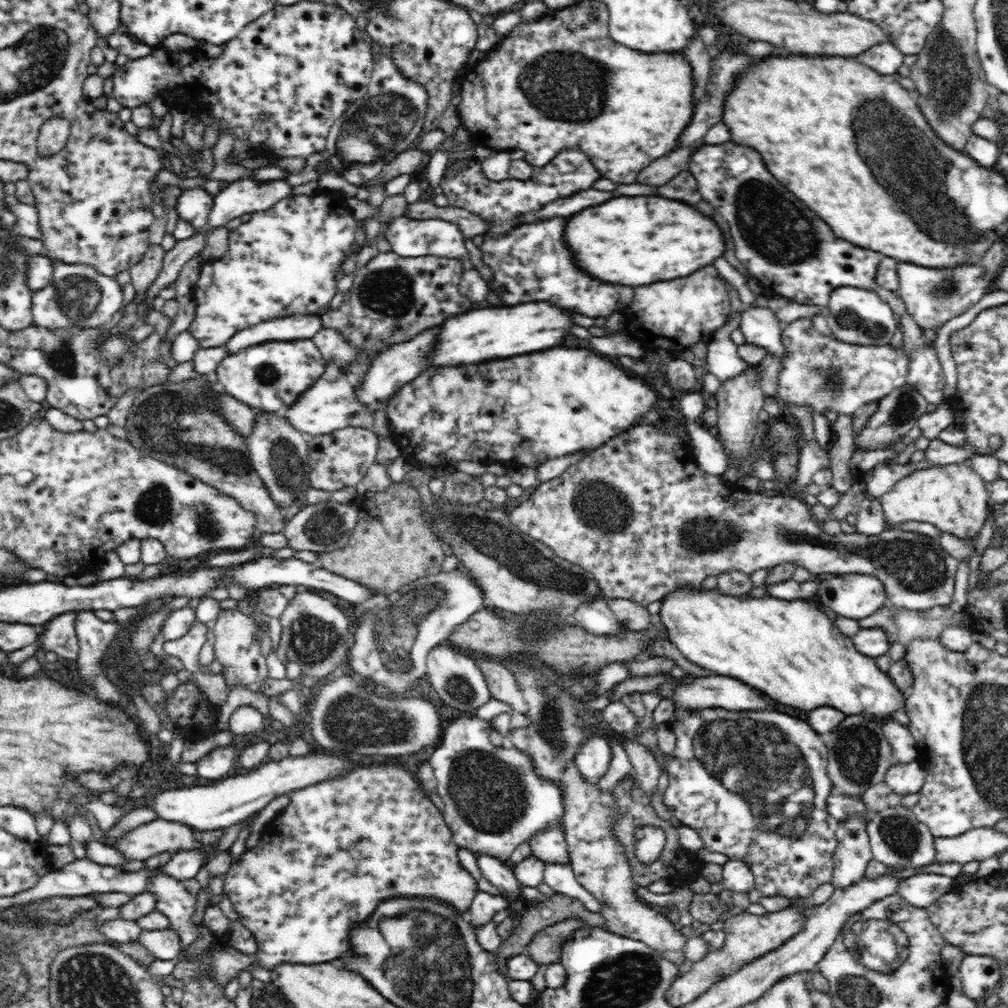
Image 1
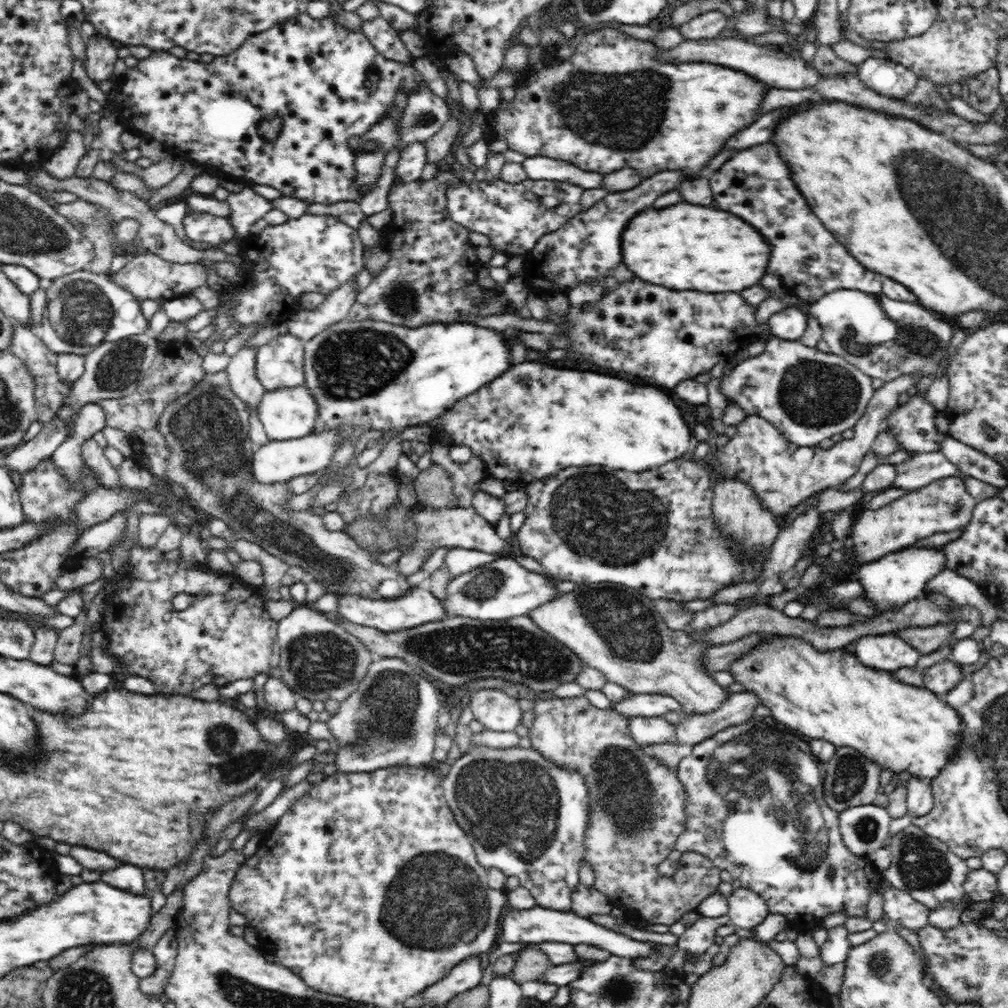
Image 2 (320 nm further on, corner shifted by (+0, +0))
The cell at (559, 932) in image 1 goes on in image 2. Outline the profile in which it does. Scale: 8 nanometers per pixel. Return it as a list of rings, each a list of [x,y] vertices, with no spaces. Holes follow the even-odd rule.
[[[525,945],[516,958],[514,976],[511,978],[520,985],[531,980],[532,982],[540,981],[541,977],[552,967],[548,957],[534,945]]]

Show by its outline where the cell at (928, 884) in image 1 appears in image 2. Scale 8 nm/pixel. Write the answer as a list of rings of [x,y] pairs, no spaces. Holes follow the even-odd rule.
[[[892,886],[884,891],[884,914],[889,923],[918,932],[928,925],[930,912],[928,907],[914,900],[908,892]]]

